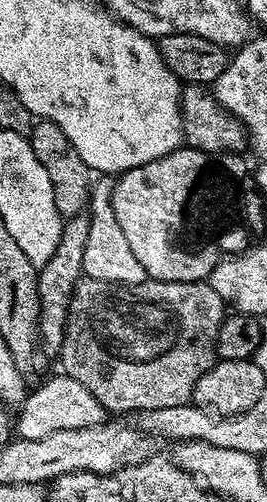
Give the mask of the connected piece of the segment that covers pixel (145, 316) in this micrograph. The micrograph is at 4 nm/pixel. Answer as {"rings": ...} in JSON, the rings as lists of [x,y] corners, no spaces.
{"rings":[[[81,278],[78,284],[74,286],[74,292],[68,305],[68,317],[66,318],[66,332],[62,341],[60,360],[62,359],[61,370],[65,374],[71,375],[108,413],[114,411],[151,411],[152,409],[172,409],[172,405],[184,405],[190,403],[194,398],[196,381],[208,373],[208,369],[216,361],[216,352],[218,349],[218,334],[220,325],[228,314],[228,307],[218,293],[214,290],[209,281],[197,283],[196,281],[156,281],[147,278],[145,283],[140,285],[124,285],[123,283],[109,283],[108,281],[96,281],[95,279]]]}

